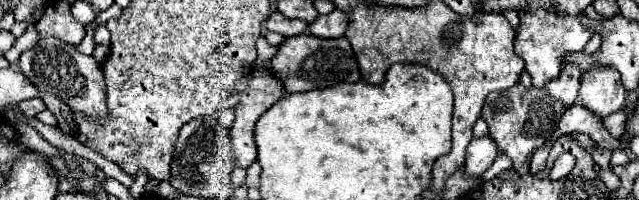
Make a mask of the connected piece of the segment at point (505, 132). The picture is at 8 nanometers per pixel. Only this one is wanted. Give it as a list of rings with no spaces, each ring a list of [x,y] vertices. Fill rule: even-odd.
[[[517,82],[505,92],[489,94],[489,100],[485,100],[483,108],[483,120],[489,126],[489,136],[497,144],[497,150],[507,154],[513,160],[513,170],[523,176],[529,172],[533,152],[555,132],[555,124],[563,116],[563,112],[565,108],[561,108],[561,104],[557,104],[557,100],[553,100],[549,92],[545,92],[545,88],[527,90]]]

